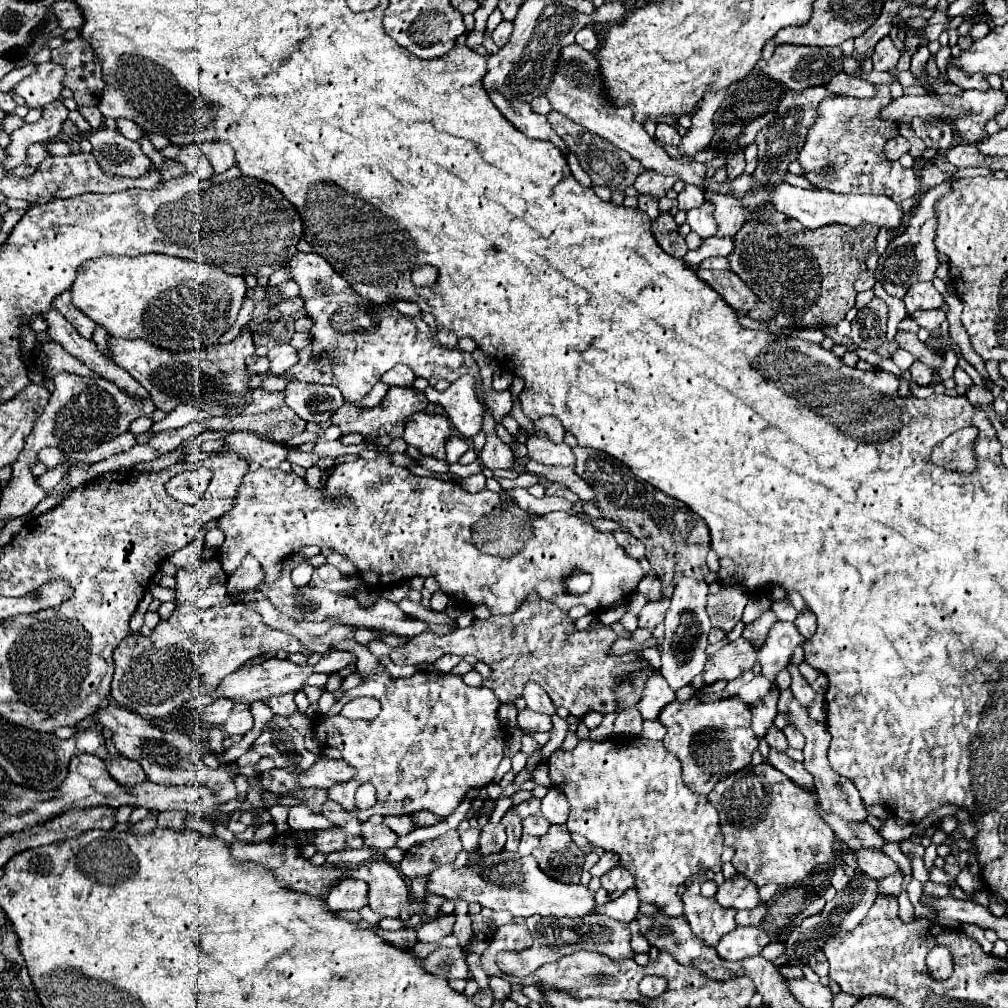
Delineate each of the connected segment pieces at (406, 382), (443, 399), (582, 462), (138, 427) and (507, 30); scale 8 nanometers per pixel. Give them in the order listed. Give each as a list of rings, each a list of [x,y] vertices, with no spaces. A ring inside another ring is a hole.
[[[397,364],[395,368],[391,368],[389,372],[385,372],[385,374],[381,376],[381,382],[389,384],[389,386],[397,384],[397,386],[401,387],[411,387],[415,379],[416,377],[413,370],[411,370],[409,366],[403,366],[403,364]]]
[[[461,376],[445,392],[437,392],[433,386],[425,388],[427,400],[445,408],[451,424],[463,438],[473,438],[477,432],[481,432],[485,414],[483,404],[473,392],[473,384],[475,380],[471,376]]]
[[[575,446],[573,454],[577,458],[575,470],[593,486],[603,516],[629,528],[631,534],[645,544],[645,558],[663,582],[673,582],[675,576],[703,576],[709,572],[705,560],[711,550],[709,530],[701,516],[689,510],[681,500],[663,494],[641,478],[635,478],[623,462],[601,450]]]
[[[141,416],[141,418],[137,418],[137,420],[133,420],[133,422],[129,424],[129,432],[131,432],[133,436],[139,436],[139,434],[147,432],[147,430],[151,428],[151,424],[153,424],[153,420],[151,420],[151,418]]]
[[[501,22],[494,30],[493,30],[493,41],[499,47],[502,48],[505,46],[511,37],[511,33],[513,30],[513,24],[511,22]]]

